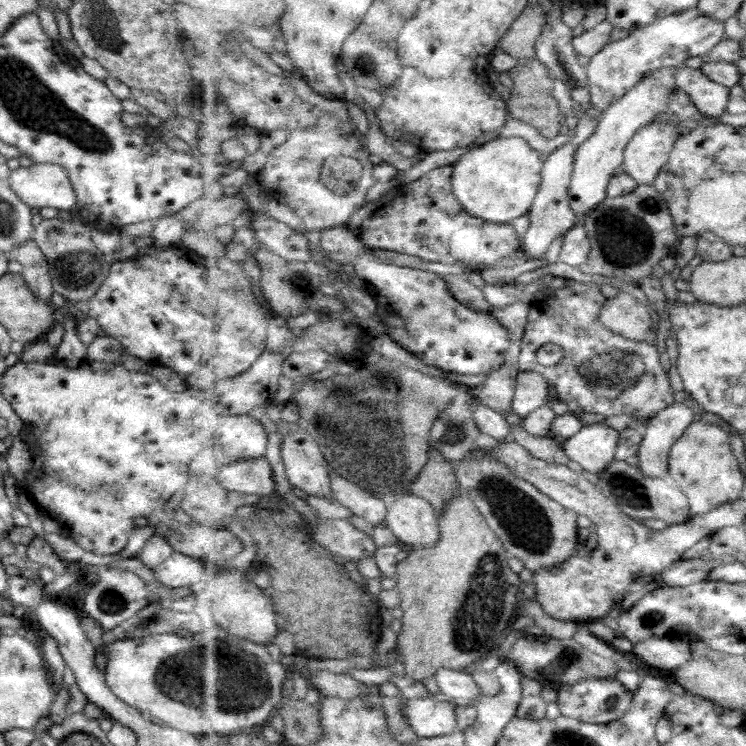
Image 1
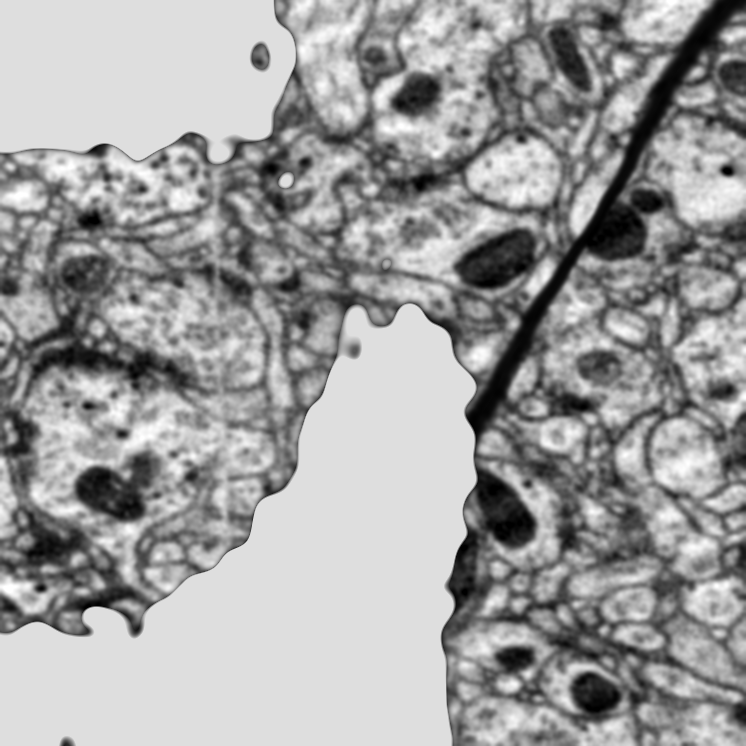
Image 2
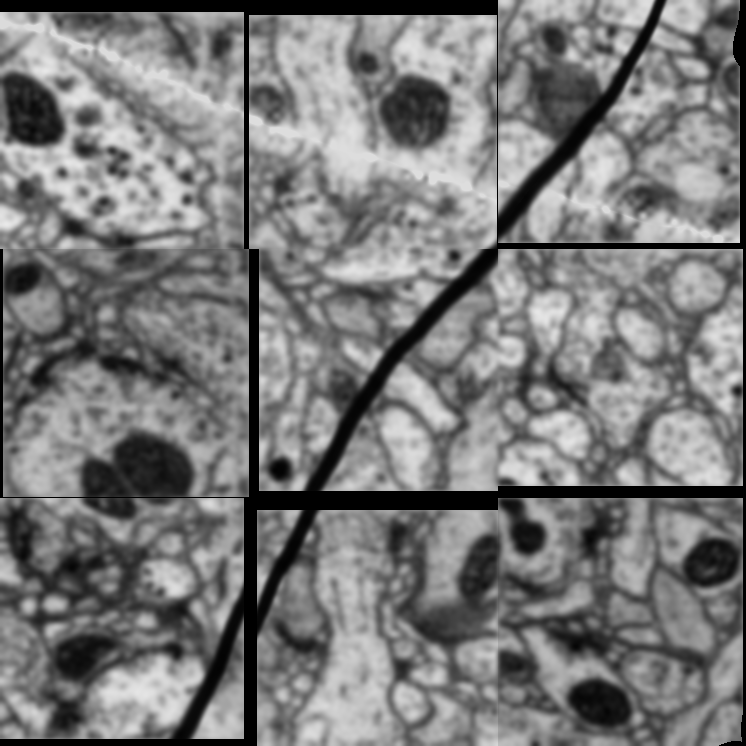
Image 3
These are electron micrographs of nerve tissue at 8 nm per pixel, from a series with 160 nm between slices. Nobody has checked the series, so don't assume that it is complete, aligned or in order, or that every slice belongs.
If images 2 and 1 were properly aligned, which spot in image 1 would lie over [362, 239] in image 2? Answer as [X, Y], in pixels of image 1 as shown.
[354, 234]

